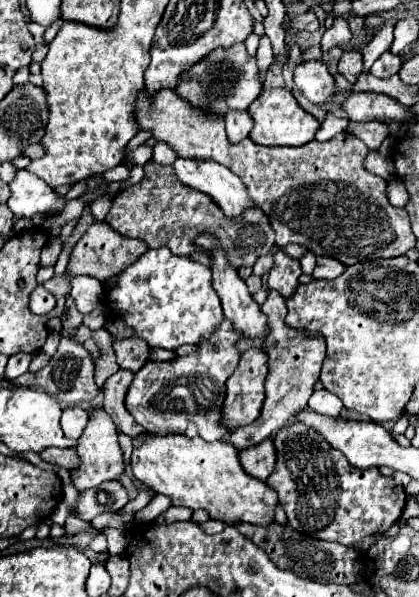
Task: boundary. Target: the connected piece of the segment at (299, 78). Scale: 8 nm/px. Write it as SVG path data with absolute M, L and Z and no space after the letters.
M306 61L294 69L294 83L314 105L324 105L336 93L336 81L324 61Z

